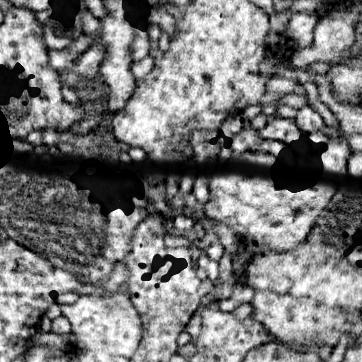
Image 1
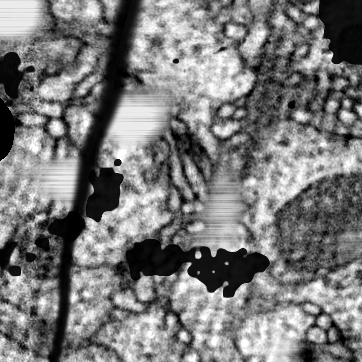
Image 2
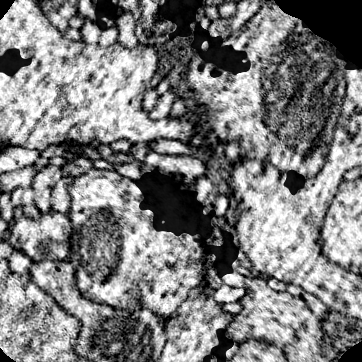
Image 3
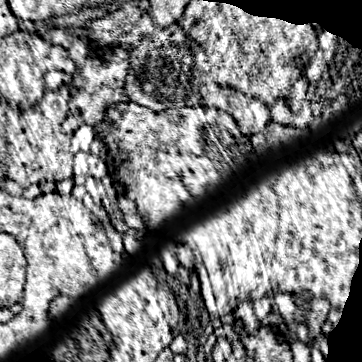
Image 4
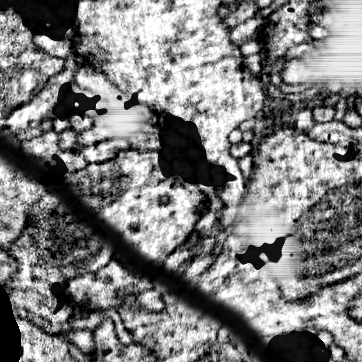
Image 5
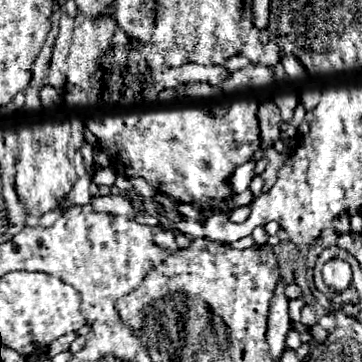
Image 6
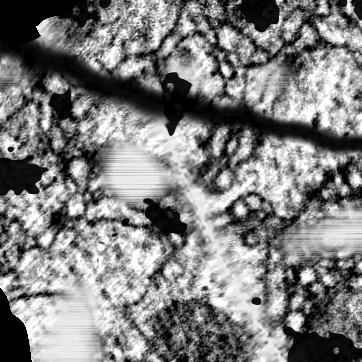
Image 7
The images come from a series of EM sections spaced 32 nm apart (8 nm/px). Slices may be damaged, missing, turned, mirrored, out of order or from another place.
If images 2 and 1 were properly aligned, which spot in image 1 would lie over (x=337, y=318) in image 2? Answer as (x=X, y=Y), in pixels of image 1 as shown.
(x=41, y=306)

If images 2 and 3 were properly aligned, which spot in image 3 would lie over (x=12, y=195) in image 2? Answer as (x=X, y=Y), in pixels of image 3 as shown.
(x=43, y=342)

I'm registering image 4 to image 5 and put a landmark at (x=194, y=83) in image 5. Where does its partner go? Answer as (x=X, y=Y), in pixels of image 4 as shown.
(x=259, y=234)

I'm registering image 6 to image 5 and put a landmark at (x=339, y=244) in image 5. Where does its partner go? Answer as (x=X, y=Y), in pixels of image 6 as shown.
(x=176, y=339)

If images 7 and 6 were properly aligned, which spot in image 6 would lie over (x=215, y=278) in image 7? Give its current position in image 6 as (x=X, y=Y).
(x=213, y=281)

